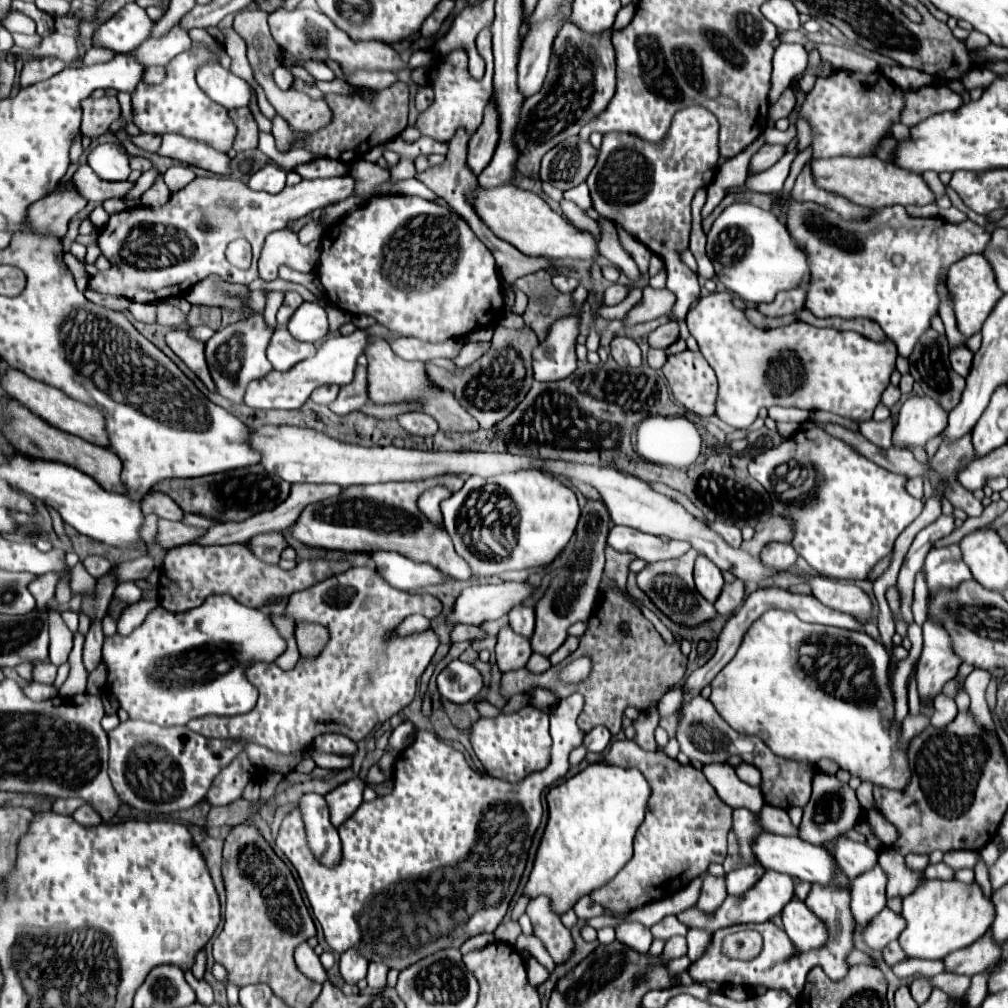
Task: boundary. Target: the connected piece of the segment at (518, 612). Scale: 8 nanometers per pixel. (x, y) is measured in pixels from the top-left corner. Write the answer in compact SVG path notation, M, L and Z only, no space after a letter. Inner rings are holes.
M516 605L508 613L508 623L514 633L518 633L522 637L530 637L530 631L534 627L534 609L528 605Z

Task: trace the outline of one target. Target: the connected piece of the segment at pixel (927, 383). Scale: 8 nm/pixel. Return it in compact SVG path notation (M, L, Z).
M928 327L922 337L918 339L914 351L910 353L908 357L908 363L910 363L910 375L914 377L914 381L924 389L926 395L934 397L946 411L954 409L962 397L962 389L966 385L964 377L960 377L950 361L948 361L948 353L950 353L950 345L948 345L948 339L946 335L940 335L938 331L934 331L932 327Z

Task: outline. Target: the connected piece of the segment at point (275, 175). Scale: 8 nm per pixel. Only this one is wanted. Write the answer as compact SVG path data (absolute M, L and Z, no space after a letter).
M266 165L250 175L248 187L254 191L280 193L284 189L284 169L278 165Z

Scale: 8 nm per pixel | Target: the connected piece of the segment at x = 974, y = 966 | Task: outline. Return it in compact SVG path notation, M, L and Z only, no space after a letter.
M986 931L982 939L978 939L974 945L954 951L948 957L944 957L946 971L948 973L962 973L962 975L976 975L988 969L990 965L998 963L1004 951L1004 943L998 943L992 937L992 931Z

